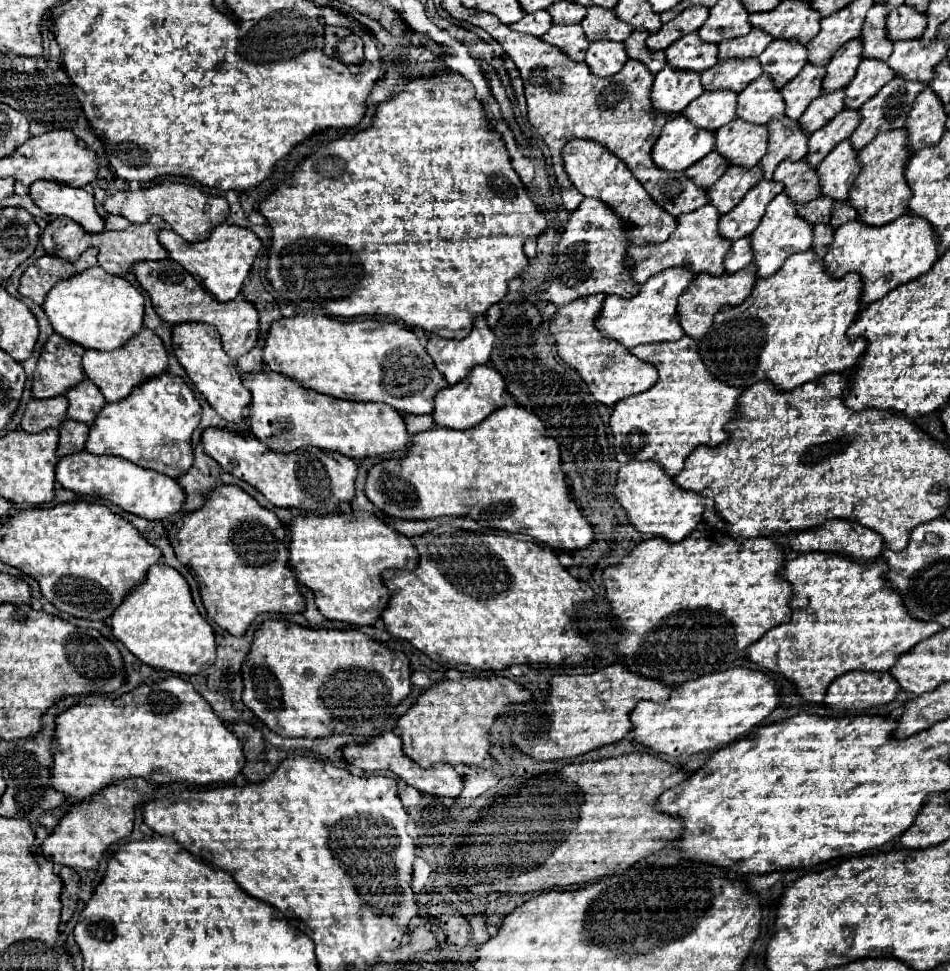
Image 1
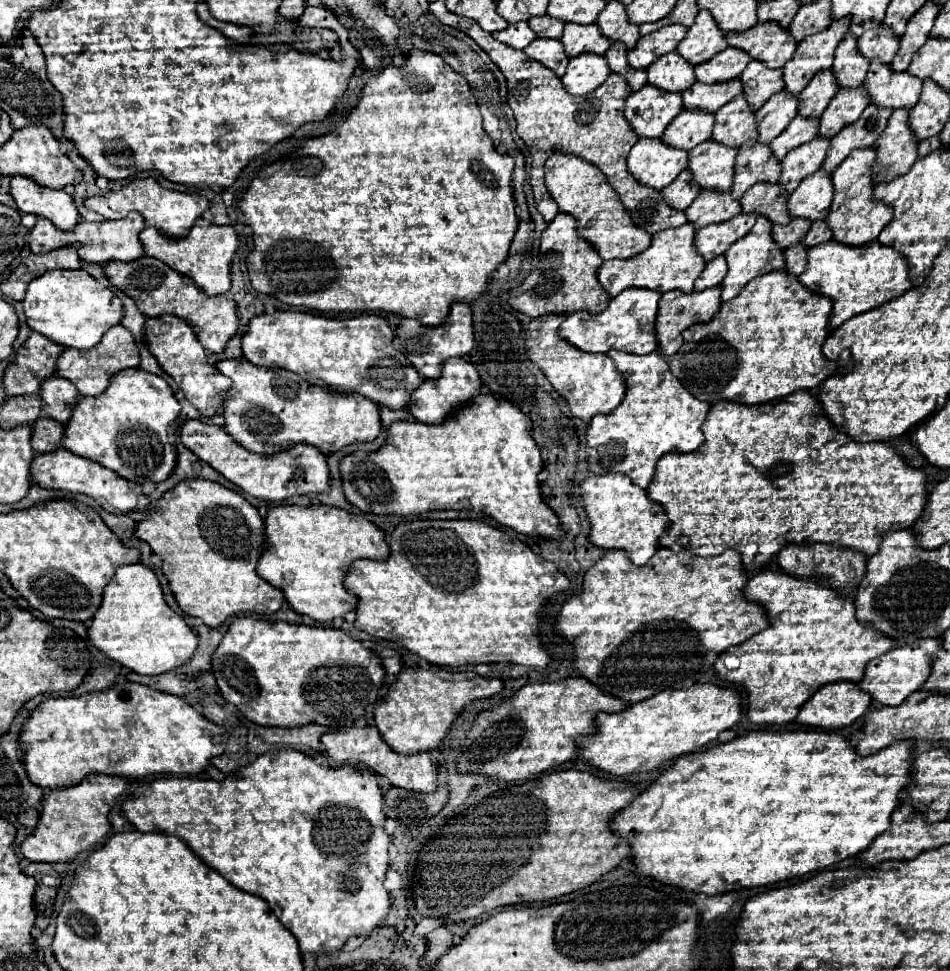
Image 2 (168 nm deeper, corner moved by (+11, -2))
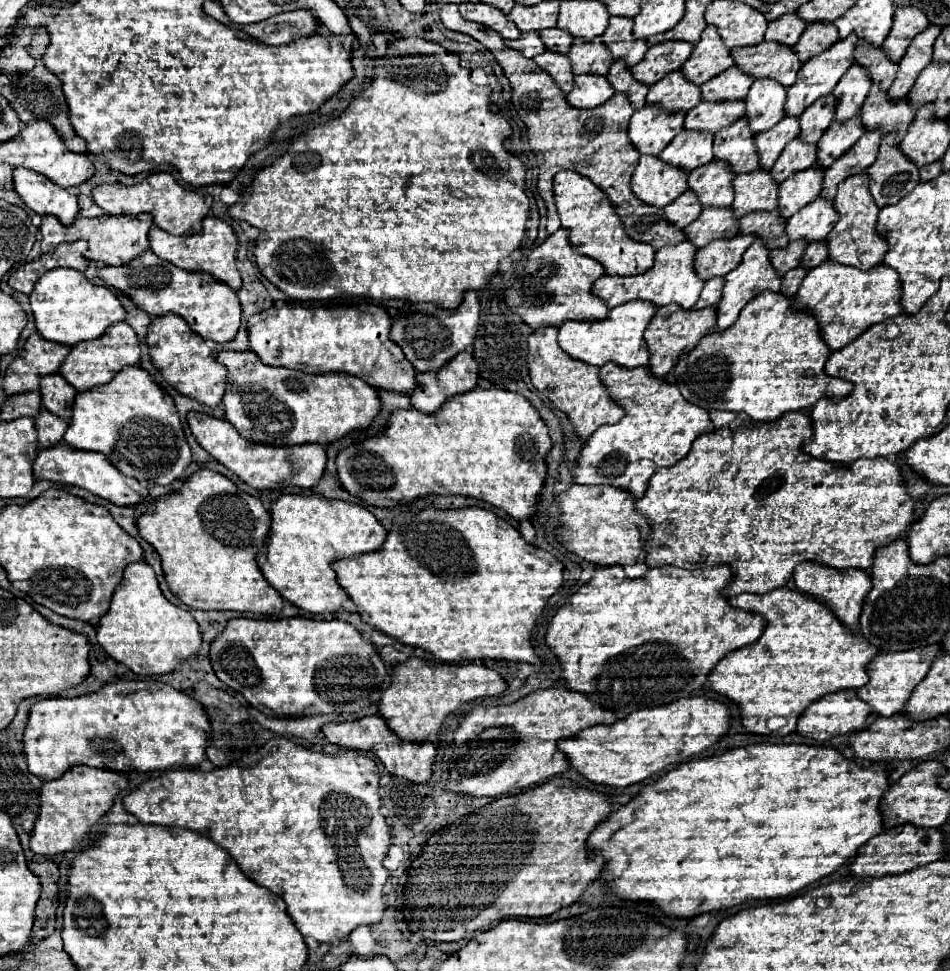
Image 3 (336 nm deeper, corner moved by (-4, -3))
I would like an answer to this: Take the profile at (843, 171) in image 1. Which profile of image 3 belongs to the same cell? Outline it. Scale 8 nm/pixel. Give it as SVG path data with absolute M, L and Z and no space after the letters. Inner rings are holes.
M817 197L813 203L799 209L795 215L787 219L787 235L789 239L807 239L819 241L829 235L829 231L837 225L839 215L833 207L833 199Z

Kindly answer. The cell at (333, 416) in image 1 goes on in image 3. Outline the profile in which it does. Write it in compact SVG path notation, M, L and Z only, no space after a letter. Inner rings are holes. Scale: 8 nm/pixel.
M219 349L217 361L227 367L227 391L223 397L225 419L241 437L273 445L293 447L305 443L331 445L349 433L367 429L381 413L379 393L363 379L345 373L307 375L259 361L253 351Z

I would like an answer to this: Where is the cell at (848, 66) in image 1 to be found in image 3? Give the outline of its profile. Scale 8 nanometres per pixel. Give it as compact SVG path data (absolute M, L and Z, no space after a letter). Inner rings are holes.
M821 97L817 99L813 105L807 107L807 111L803 111L801 115L801 139L809 141L809 143L817 143L823 133L827 131L829 123L835 117L835 103L833 97Z

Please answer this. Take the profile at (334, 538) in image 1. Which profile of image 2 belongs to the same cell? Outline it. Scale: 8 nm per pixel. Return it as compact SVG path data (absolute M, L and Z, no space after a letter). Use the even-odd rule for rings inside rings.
M274 506L264 518L266 542L258 560L258 576L280 588L290 608L316 622L344 618L356 608L356 598L344 588L344 572L358 558L384 560L390 550L384 532L363 516L326 506Z

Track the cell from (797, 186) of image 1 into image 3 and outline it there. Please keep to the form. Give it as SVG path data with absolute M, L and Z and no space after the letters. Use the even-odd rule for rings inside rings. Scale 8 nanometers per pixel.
M779 209L773 211L753 211L741 217L741 233L757 233L767 241L769 249L785 247L789 243L789 237L785 235L785 223L787 219L779 215Z

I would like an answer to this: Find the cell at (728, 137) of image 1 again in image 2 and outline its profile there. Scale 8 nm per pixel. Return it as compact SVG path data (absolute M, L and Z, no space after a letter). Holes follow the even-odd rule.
M714 140L702 142L696 150L688 154L688 170L694 176L694 182L702 190L726 192L732 186L734 178L734 160L736 148L722 146Z

